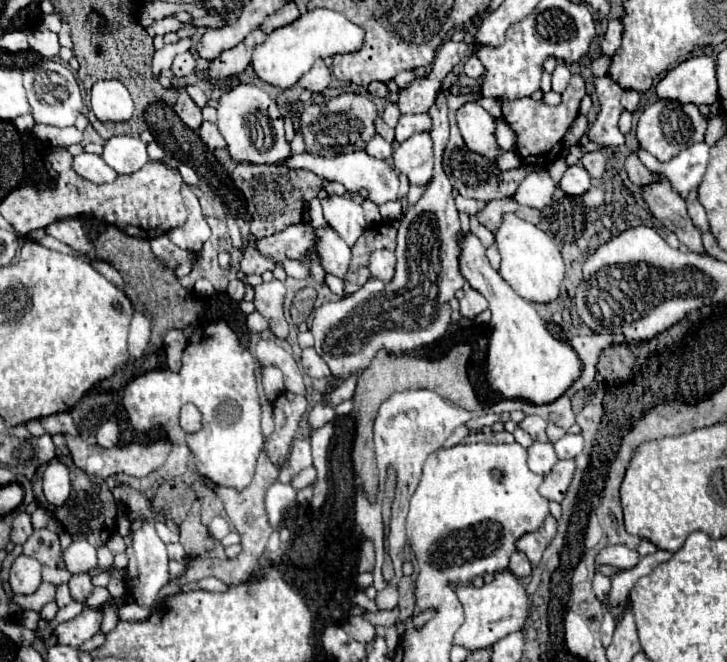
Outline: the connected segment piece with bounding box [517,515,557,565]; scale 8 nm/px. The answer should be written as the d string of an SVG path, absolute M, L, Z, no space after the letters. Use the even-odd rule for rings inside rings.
M549 515L541 529L527 533L527 535L523 535L523 539L519 539L517 549L523 551L531 559L531 565L537 565L541 561L541 555L543 555L547 543L553 539L555 529L557 529L557 521Z

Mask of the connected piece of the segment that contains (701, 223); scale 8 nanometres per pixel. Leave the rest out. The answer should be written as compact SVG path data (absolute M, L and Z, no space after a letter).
M691 189L685 201L687 201L687 211L689 211L689 217L691 217L693 225L695 225L701 233L707 231L707 217L705 217L703 205L701 205L699 199L697 199L697 189Z

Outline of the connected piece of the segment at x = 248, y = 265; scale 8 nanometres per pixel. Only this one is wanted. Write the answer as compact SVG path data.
M249 235L249 241L245 243L243 257L239 262L240 271L243 271L245 275L253 275L253 273L261 275L265 271L273 271L275 265L277 265L271 257L267 257L267 255L263 255L263 253L257 251L255 241L257 239L253 235Z

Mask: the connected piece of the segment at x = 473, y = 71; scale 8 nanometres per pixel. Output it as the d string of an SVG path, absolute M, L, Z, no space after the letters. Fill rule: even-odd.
M471 56L464 61L464 72L467 73L467 77L481 79L485 75L485 67L476 56Z

